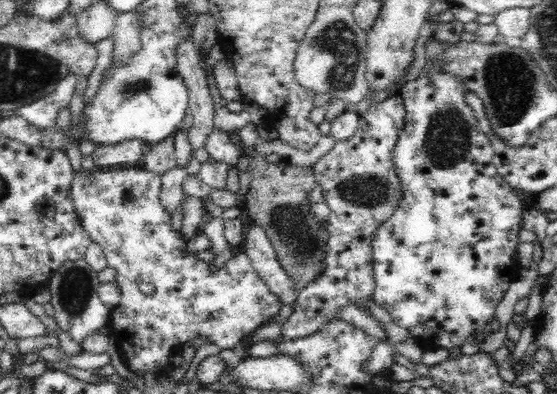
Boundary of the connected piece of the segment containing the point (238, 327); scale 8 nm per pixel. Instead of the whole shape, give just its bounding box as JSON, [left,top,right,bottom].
[69,165,283,378]

